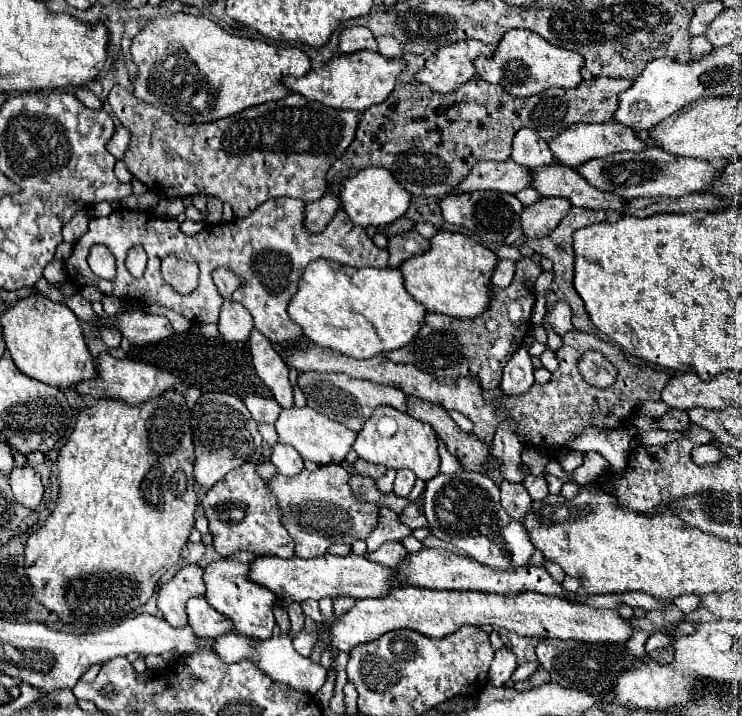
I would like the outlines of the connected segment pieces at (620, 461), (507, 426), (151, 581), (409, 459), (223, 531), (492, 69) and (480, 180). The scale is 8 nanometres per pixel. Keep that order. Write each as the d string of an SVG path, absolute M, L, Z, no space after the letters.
M587 428L587 432L581 434L581 440L573 440L571 448L579 452L599 452L607 462L609 470L621 478L621 474L627 470L627 456L631 452L629 440L633 438L631 428L619 430L619 432L593 432L593 428Z
M501 418L501 426L497 428L497 434L491 442L491 456L499 462L499 472L503 480L511 484L521 484L525 480L525 470L523 470L523 446L519 446L519 440L513 432L511 420Z
M167 390L161 396L155 396L139 406L131 406L123 400L115 398L101 398L93 406L85 408L77 420L77 426L73 434L69 436L69 442L59 452L59 498L53 514L47 518L47 522L37 528L27 544L25 544L25 572L33 584L35 598L43 602L45 608L55 612L65 624L71 624L79 628L81 632L93 632L95 628L103 624L111 624L127 614L131 614L135 608L143 606L153 594L159 580L171 570L173 564L179 564L183 548L189 542L189 534L195 526L195 508L199 504L197 492L195 492L195 446L193 446L193 432L191 432L191 410L185 400L185 392L181 390Z
M383 406L373 412L371 420L367 420L363 430L357 434L353 450L371 464L383 464L385 468L393 468L393 470L409 468L415 472L417 478L425 482L431 480L435 474L439 474L441 458L437 452L435 430L429 424L419 422L409 414L399 412L391 406Z
M249 462L231 470L205 494L201 506L205 518L209 520L213 548L223 558L239 550L251 550L257 554L275 554L279 558L295 556L295 542L285 528L279 500L273 496L269 482L259 476L255 464Z
M515 28L503 36L495 54L479 62L475 60L479 76L491 84L499 84L511 96L529 98L549 88L575 88L583 82L581 68L585 66L585 58L571 50L557 48L543 40L535 32L525 32L523 28Z
M513 160L505 162L483 162L475 166L475 172L459 184L455 192L471 192L471 190L495 190L495 192L507 192L517 194L523 188L529 188L533 184L531 170L515 164Z

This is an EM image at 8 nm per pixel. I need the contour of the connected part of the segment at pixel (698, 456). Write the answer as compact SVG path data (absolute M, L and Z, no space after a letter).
M705 444L693 449L692 458L696 464L715 464L725 456L721 454L719 448L715 448L711 444Z

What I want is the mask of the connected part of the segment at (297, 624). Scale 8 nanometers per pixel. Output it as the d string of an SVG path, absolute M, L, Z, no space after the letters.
M293 602L287 606L287 613L291 623L290 637L294 638L304 627L305 616L301 605Z

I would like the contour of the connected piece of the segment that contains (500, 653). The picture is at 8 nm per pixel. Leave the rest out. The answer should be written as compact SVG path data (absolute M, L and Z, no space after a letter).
M503 646L495 650L495 658L489 668L489 680L493 682L493 686L503 686L509 682L515 668L517 668L517 656L509 646Z

